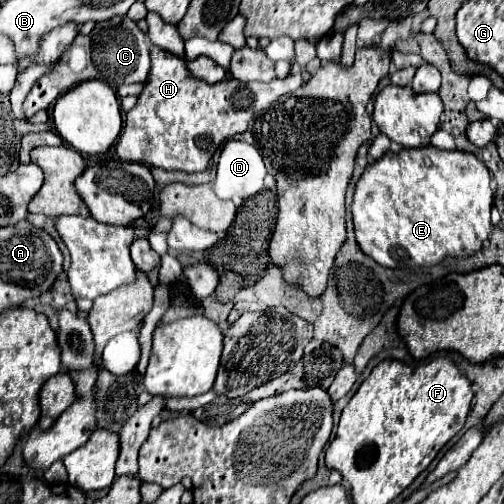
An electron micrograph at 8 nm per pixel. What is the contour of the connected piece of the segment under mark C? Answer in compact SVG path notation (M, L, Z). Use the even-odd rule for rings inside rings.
M113 17L109 21L101 21L95 25L91 35L79 33L71 43L71 47L67 47L65 53L61 55L59 65L33 85L31 93L23 103L23 115L25 119L29 119L37 111L49 109L53 101L57 101L57 97L61 97L63 93L67 93L69 89L77 87L83 81L99 79L99 81L105 81L111 89L117 89L123 83L145 81L149 75L149 69L151 69L149 39L137 27L137 23L131 21L129 17Z

